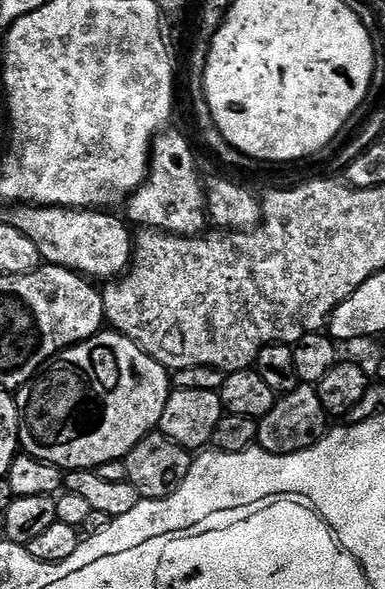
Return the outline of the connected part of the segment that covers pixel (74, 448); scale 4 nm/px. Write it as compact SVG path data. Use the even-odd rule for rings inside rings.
M113 329L103 330L83 343L77 343L75 347L67 347L65 351L58 352L29 383L17 388L16 398L18 401L18 442L21 450L27 455L36 457L45 463L51 463L67 471L92 471L108 461L117 459L125 460L128 454L145 435L151 434L157 428L160 417L164 413L164 405L168 401L172 390L172 375L167 368L162 367L148 353L144 353L128 337L119 335Z

